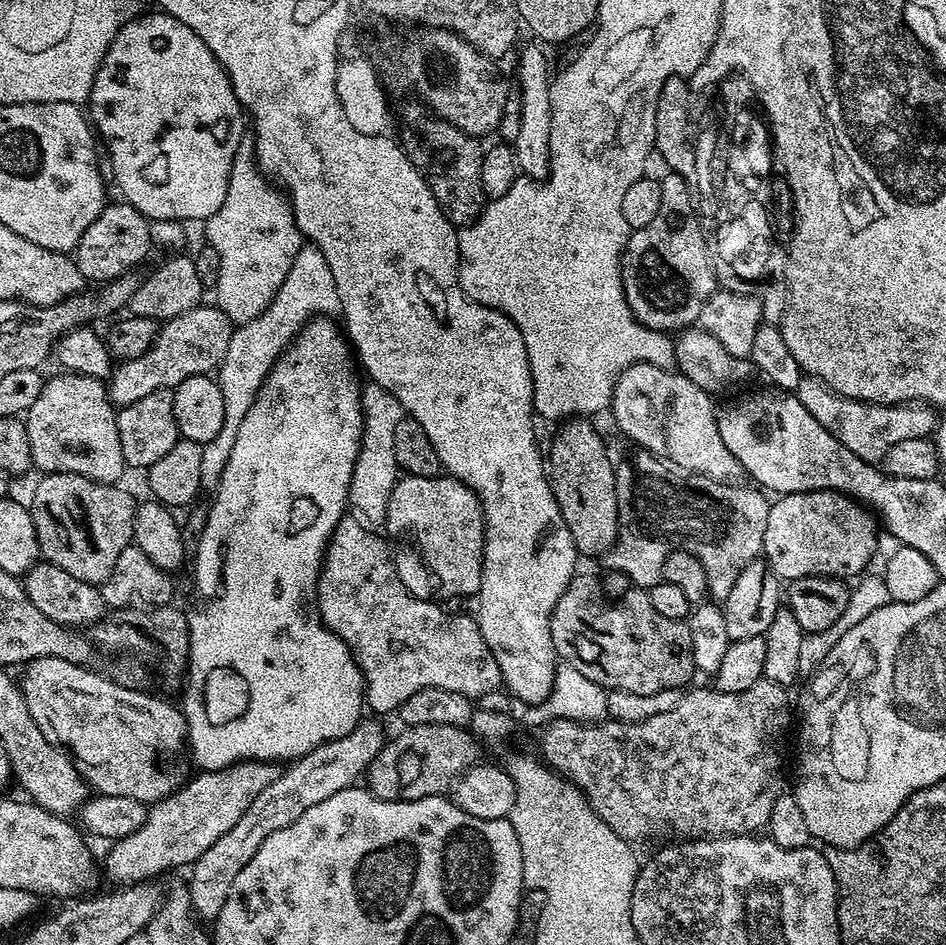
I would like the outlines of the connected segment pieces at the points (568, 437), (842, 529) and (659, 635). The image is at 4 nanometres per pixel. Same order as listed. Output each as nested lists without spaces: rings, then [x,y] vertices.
[[[569,418],[559,425],[552,445],[546,448],[546,471],[552,493],[562,510],[566,530],[574,538],[581,557],[607,553],[616,543],[618,534],[618,494],[616,468],[608,457],[608,448],[598,429],[588,418]]]
[[[789,492],[771,501],[766,518],[763,559],[781,581],[807,576],[849,578],[868,564],[876,548],[876,528],[864,524],[863,503],[843,492]]]
[[[573,575],[568,588],[558,598],[550,618],[550,634],[557,657],[567,667],[578,670],[605,690],[626,690],[630,694],[659,697],[662,692],[672,692],[675,688],[687,689],[692,675],[698,669],[694,662],[694,642],[687,623],[658,614],[650,602],[647,591],[635,586],[617,604],[607,604],[600,600],[600,584],[592,576]]]

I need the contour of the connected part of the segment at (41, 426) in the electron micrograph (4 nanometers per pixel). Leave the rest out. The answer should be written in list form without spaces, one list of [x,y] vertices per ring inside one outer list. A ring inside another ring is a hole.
[[[65,371],[60,375],[64,376],[56,376],[53,380],[45,379],[41,394],[26,413],[33,465],[37,469],[40,467],[39,471],[44,474],[73,472],[100,484],[116,484],[119,476],[126,472],[126,465],[122,454],[122,442],[118,438],[117,409],[108,399],[105,381],[78,372]]]

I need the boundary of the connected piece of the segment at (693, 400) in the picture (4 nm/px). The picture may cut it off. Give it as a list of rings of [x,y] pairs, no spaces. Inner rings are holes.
[[[632,364],[617,377],[615,390],[612,391],[610,413],[612,412],[619,430],[632,441],[641,444],[648,451],[645,453],[674,462],[705,480],[736,482],[745,475],[744,467],[738,458],[734,458],[734,454],[730,454],[730,450],[726,450],[726,442],[722,442],[722,434],[718,434],[718,408],[717,405],[712,405],[712,400],[709,393],[682,374],[653,364]]]

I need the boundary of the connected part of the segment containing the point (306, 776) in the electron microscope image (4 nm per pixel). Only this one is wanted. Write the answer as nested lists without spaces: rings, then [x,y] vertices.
[[[361,719],[359,724],[337,740],[328,740],[325,744],[319,744],[314,750],[310,750],[299,760],[293,760],[281,771],[280,775],[250,802],[250,810],[238,818],[238,822],[206,854],[202,854],[196,859],[196,863],[191,865],[192,877],[186,880],[186,887],[190,894],[192,911],[201,921],[215,922],[220,916],[220,911],[224,905],[224,899],[228,896],[230,886],[234,878],[238,878],[238,873],[254,854],[258,854],[258,846],[274,834],[274,830],[282,830],[290,826],[310,806],[318,806],[318,802],[326,802],[330,794],[338,794],[338,790],[351,788],[357,783],[356,780],[367,773],[370,762],[382,750],[386,743],[384,728],[376,720]]]

